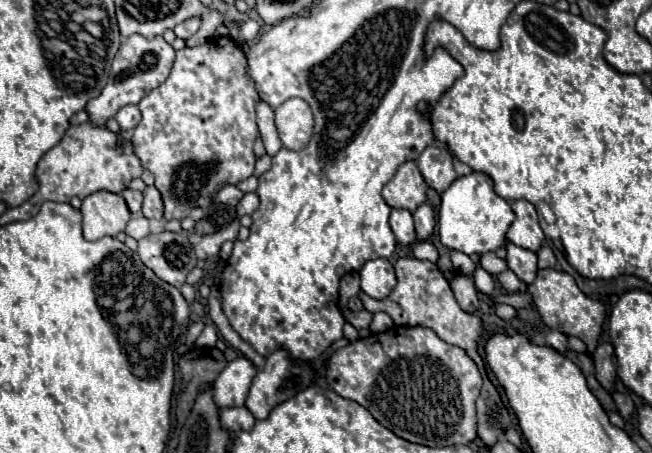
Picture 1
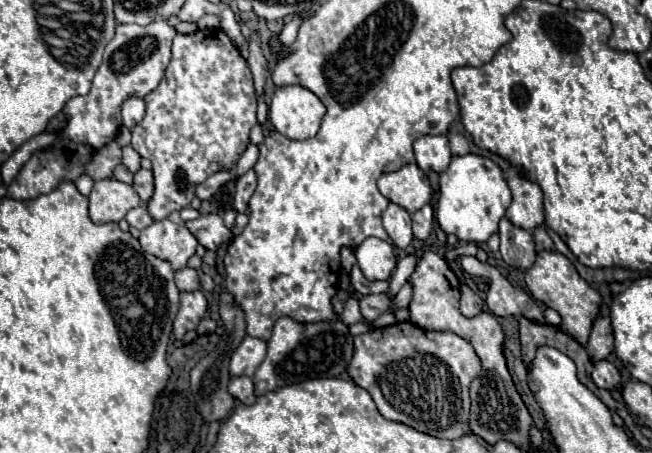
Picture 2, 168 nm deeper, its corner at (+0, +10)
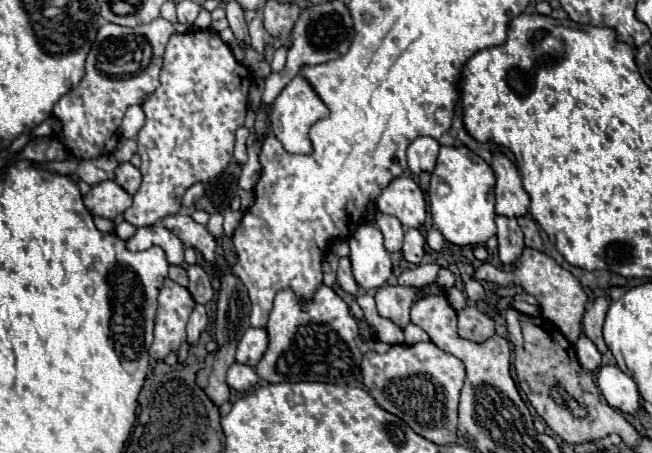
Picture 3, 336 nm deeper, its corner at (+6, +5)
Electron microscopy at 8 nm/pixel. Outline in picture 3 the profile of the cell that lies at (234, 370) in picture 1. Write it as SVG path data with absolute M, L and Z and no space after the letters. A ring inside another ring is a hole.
M249 327L245 331L245 335L241 337L239 345L237 345L235 361L243 363L243 365L255 367L261 361L263 353L267 349L267 343L269 343L269 339L267 339L267 331L265 329L253 329L253 327Z

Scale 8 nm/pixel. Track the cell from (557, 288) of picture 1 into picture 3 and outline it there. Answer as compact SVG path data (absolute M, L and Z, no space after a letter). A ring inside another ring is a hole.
M523 249L523 255L517 261L511 275L515 283L519 283L529 295L533 295L539 301L543 309L543 317L555 323L569 343L577 343L581 335L581 319L587 303L587 295L581 289L581 283L567 269L563 269L555 259L533 249Z

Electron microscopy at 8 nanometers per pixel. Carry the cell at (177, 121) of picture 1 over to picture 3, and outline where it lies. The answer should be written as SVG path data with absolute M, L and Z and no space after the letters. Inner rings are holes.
M195 29L185 35L171 35L165 47L165 59L161 69L161 85L147 97L143 111L147 121L137 133L137 155L141 157L143 183L133 197L133 205L125 211L125 219L135 227L149 227L159 223L163 217L179 213L183 193L199 181L217 177L233 159L235 131L243 125L247 113L247 93L251 85L251 73L245 65L237 63L229 45L221 41L217 31Z

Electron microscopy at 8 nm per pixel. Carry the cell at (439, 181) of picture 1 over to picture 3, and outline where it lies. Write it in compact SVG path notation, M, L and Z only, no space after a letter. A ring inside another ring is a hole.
M419 137L407 147L407 161L411 173L419 175L423 171L433 171L435 161L437 161L437 151L439 143L433 137Z

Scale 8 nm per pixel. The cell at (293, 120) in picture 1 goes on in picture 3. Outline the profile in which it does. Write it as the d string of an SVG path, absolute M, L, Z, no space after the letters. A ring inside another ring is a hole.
M297 75L287 83L287 87L273 101L271 113L269 113L269 123L271 123L273 135L283 143L283 147L289 153L309 153L311 151L311 147L309 147L309 129L315 121L319 121L327 113L329 113L327 107L323 105L319 95L313 91L313 87L309 87L309 83L301 75Z

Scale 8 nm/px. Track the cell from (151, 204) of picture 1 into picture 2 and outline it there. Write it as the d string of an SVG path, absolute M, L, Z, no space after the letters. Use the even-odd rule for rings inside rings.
M139 168L139 170L133 174L133 188L135 188L135 192L139 194L141 202L145 204L145 202L151 198L153 188L155 188L151 170L143 170L143 168Z

